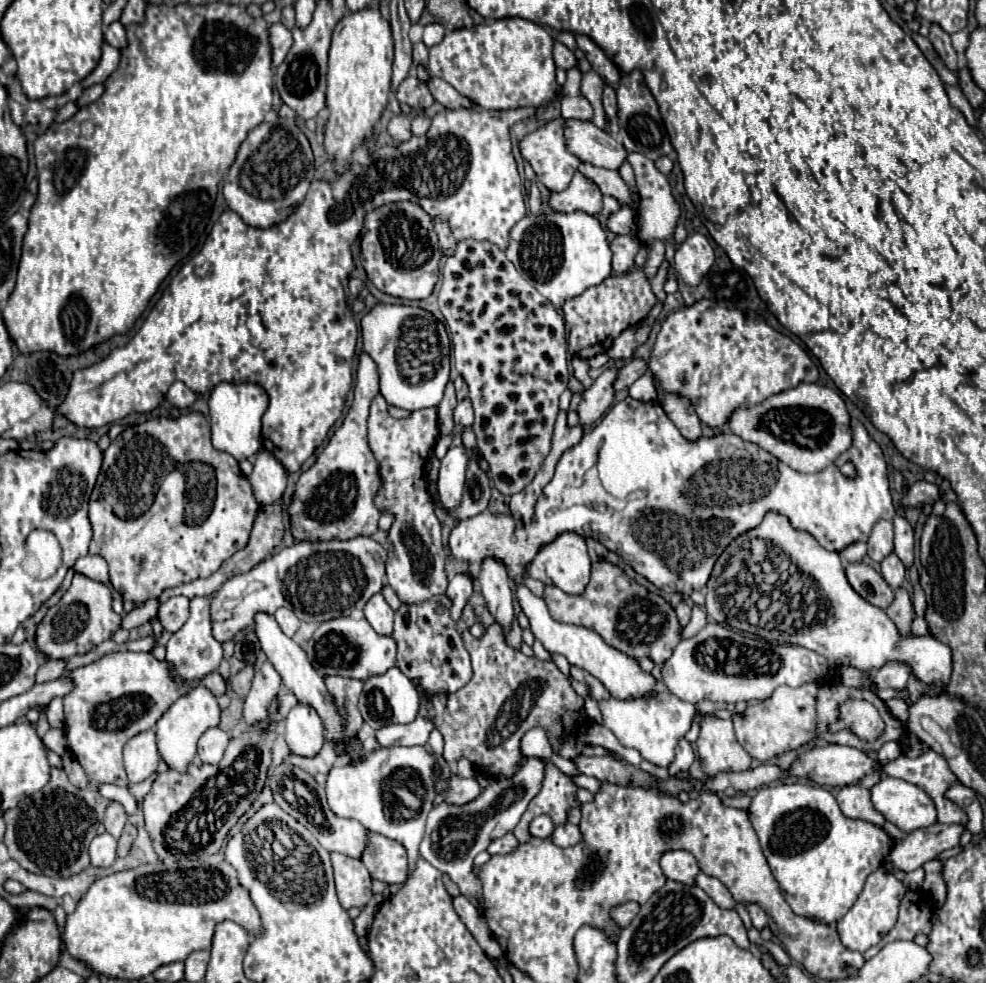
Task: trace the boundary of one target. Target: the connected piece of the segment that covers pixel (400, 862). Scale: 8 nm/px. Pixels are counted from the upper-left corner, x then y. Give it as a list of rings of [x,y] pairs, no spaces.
[[[367,832],[369,848],[363,850],[361,862],[369,870],[371,878],[385,884],[399,884],[407,880],[407,850],[381,834]]]

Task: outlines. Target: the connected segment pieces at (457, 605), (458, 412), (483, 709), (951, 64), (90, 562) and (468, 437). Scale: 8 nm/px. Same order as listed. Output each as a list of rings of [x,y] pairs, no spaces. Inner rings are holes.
[[[463,572],[463,574],[457,574],[451,582],[449,582],[449,588],[447,588],[447,596],[451,598],[453,606],[451,606],[451,616],[455,620],[461,618],[461,610],[467,602],[467,598],[473,594],[473,578]]]
[[[465,398],[457,404],[455,408],[455,424],[461,424],[461,426],[471,426],[473,424],[473,406],[471,406],[471,400]]]
[[[491,624],[483,638],[473,638],[469,630],[461,634],[473,662],[473,678],[455,694],[439,696],[425,692],[415,682],[421,698],[419,716],[431,720],[443,734],[443,758],[455,762],[459,758],[471,760],[493,776],[511,778],[525,764],[521,756],[521,738],[527,730],[541,726],[547,732],[553,752],[559,752],[563,742],[579,728],[581,720],[587,722],[583,698],[571,690],[567,678],[551,660],[529,658],[509,646],[499,624]]]
[[[931,24],[929,40],[931,40],[935,52],[939,54],[939,58],[945,62],[945,66],[947,66],[951,72],[957,72],[957,52],[955,52],[953,46],[951,46],[951,38],[949,38],[949,34],[947,34],[941,26]]]
[[[83,556],[75,562],[75,572],[95,580],[95,582],[101,582],[101,584],[109,584],[109,572],[107,572],[107,564],[103,558],[99,556]]]
[[[463,428],[463,446],[465,446],[465,450],[467,452],[471,452],[471,456],[477,460],[477,464],[479,464],[479,468],[481,470],[489,470],[489,464],[483,460],[483,456],[479,454],[479,448],[477,448],[477,438],[475,438],[475,434],[473,434],[473,430],[471,428]]]

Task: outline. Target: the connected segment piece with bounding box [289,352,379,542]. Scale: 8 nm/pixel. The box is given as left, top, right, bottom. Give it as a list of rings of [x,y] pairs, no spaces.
[[[367,352],[359,354],[359,366],[357,366],[357,376],[355,376],[355,390],[353,390],[353,404],[343,420],[343,424],[335,430],[335,434],[329,438],[329,444],[323,448],[315,460],[315,464],[307,470],[301,472],[295,494],[289,504],[289,522],[291,522],[291,536],[301,542],[303,536],[307,540],[351,540],[357,536],[371,536],[377,532],[377,522],[379,522],[379,510],[373,504],[373,496],[379,490],[379,466],[367,446],[367,414],[371,406],[371,398],[379,394],[379,372],[377,364]]]

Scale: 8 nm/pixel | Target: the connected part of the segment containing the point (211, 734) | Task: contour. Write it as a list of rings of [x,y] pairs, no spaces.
[[[209,728],[201,738],[199,738],[199,748],[197,754],[203,762],[207,764],[219,764],[223,758],[223,752],[229,744],[229,734],[221,728]]]

